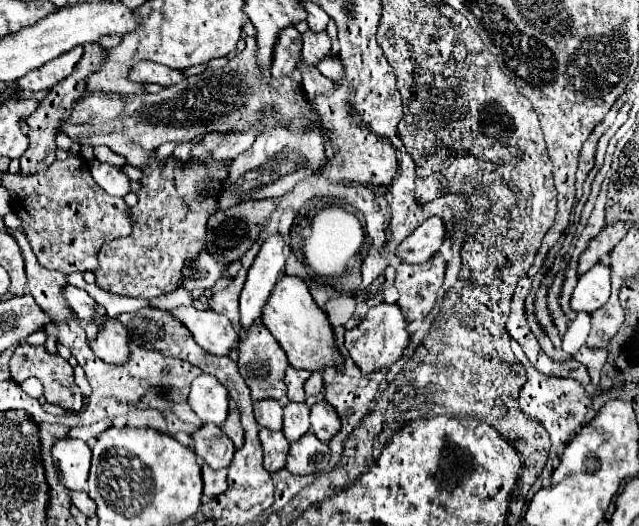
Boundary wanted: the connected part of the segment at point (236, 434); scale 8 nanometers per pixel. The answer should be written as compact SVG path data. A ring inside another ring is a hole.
M230 399L230 413L226 417L226 423L222 423L220 427L232 441L234 441L234 447L242 447L244 443L244 431L242 431L242 425L240 425L240 415L238 415L238 407L236 403Z

